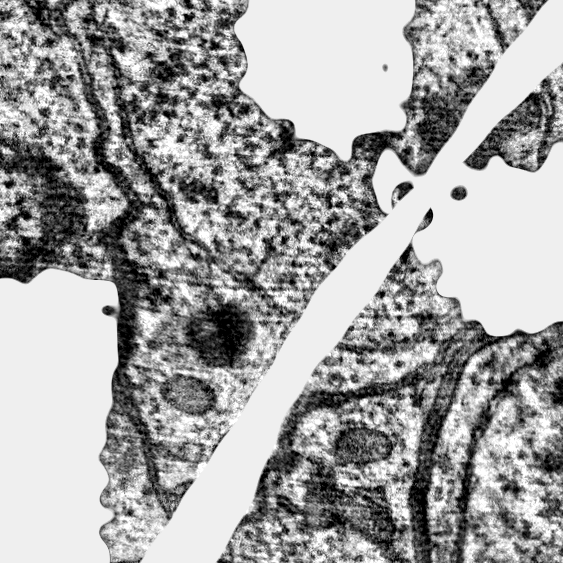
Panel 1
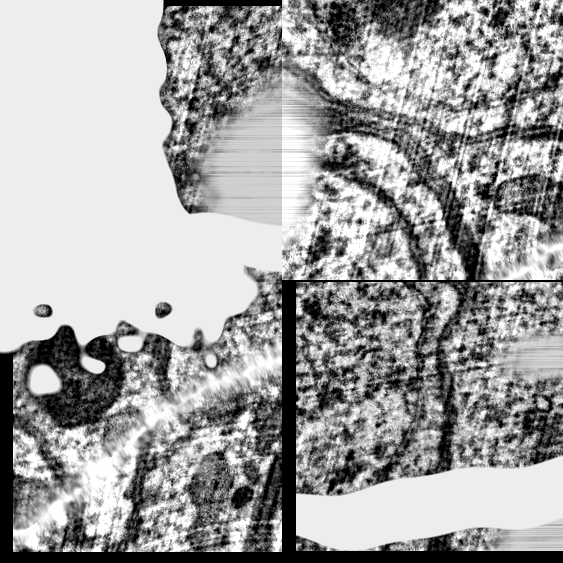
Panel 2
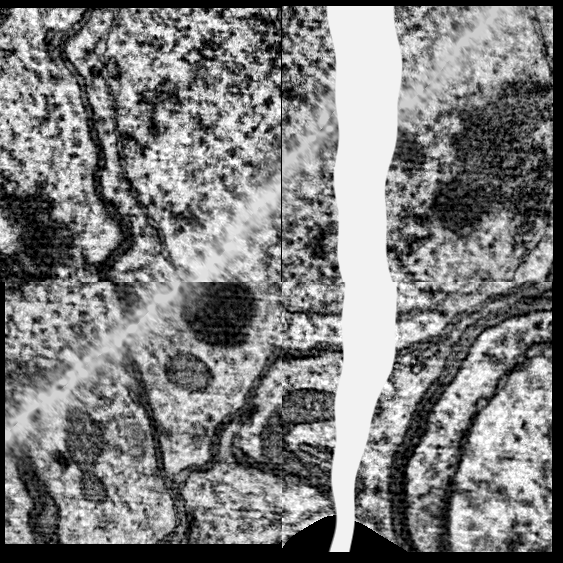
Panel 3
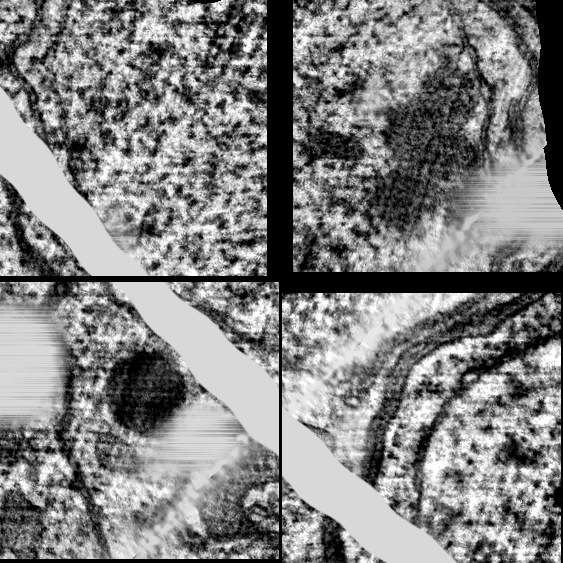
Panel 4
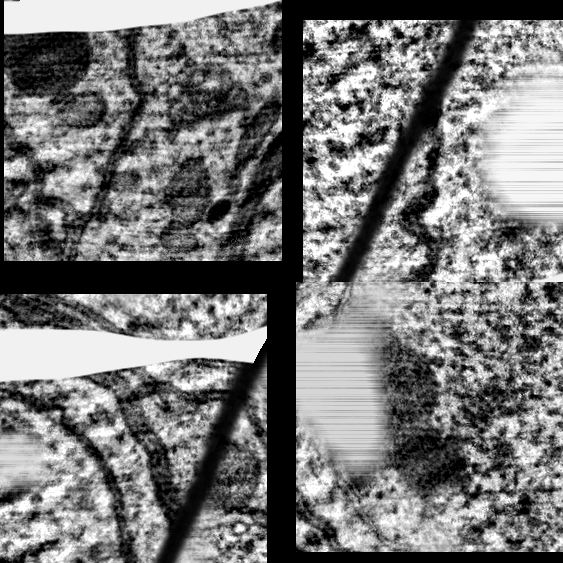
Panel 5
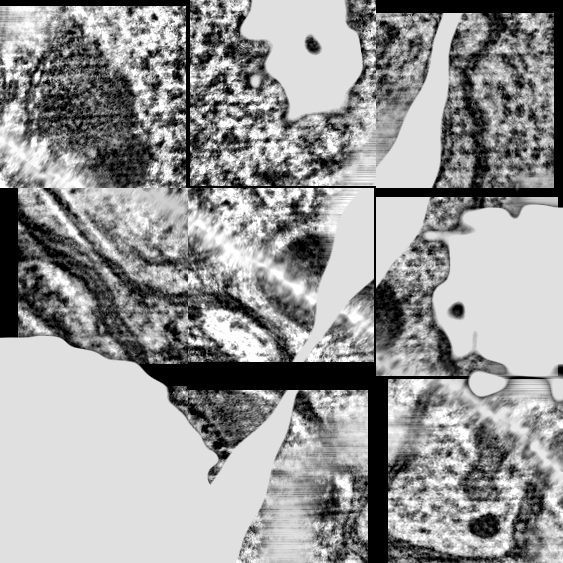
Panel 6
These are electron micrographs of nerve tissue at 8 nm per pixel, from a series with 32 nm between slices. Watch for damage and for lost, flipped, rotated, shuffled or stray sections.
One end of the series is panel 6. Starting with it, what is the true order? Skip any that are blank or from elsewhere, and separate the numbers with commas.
6, 2, 5, 4, 3, 1

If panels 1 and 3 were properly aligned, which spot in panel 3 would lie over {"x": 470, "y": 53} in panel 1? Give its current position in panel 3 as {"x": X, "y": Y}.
{"x": 515, "y": 66}

